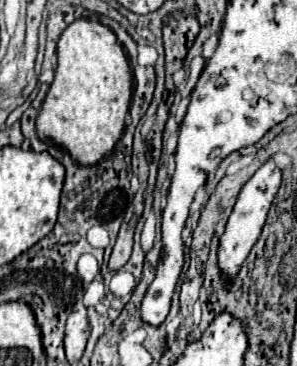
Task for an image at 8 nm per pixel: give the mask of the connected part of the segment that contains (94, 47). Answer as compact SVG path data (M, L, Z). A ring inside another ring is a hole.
M75 19L59 37L59 65L37 115L37 135L43 143L71 153L79 165L101 163L121 139L133 95L133 71L115 33L99 21Z

